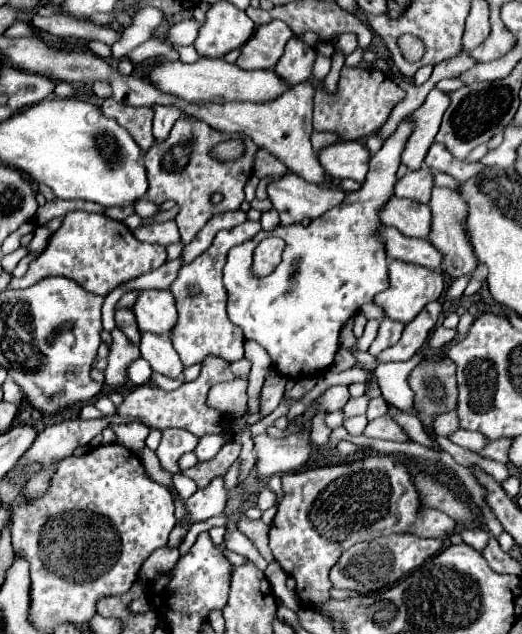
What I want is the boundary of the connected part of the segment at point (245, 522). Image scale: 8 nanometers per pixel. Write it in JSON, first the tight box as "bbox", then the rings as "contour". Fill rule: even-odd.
{"bbox":[237,517,274,563],"contour":[[[247,517],[241,518],[237,523],[237,528],[254,543],[254,547],[260,551],[260,555],[272,563],[274,561],[274,555],[268,547],[268,527],[262,519],[252,520]]]}

